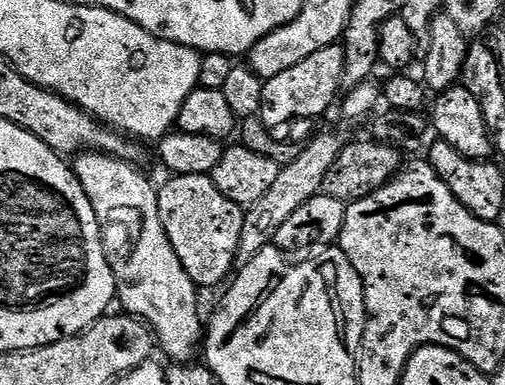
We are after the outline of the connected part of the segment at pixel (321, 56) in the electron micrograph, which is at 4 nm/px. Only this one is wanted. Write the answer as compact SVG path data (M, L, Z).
M341 44L329 45L316 51L316 55L308 55L304 63L296 63L296 67L288 67L288 71L280 71L280 75L265 82L262 86L262 122L271 131L278 131L281 125L286 125L297 117L318 117L321 113L328 112L334 96L336 101L340 93L345 58L346 50Z

